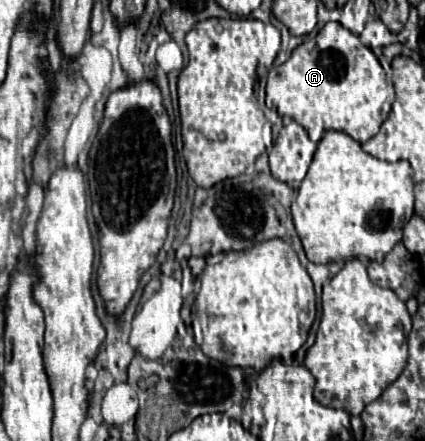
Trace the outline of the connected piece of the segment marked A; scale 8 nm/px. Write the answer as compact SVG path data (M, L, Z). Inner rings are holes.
M326 23L314 39L298 45L286 63L274 67L268 75L266 91L272 97L272 107L278 115L300 123L312 141L320 141L326 131L334 129L344 131L358 143L364 143L378 133L394 103L394 87L386 81L386 73L376 55L360 43L358 35L350 33L340 23Z

